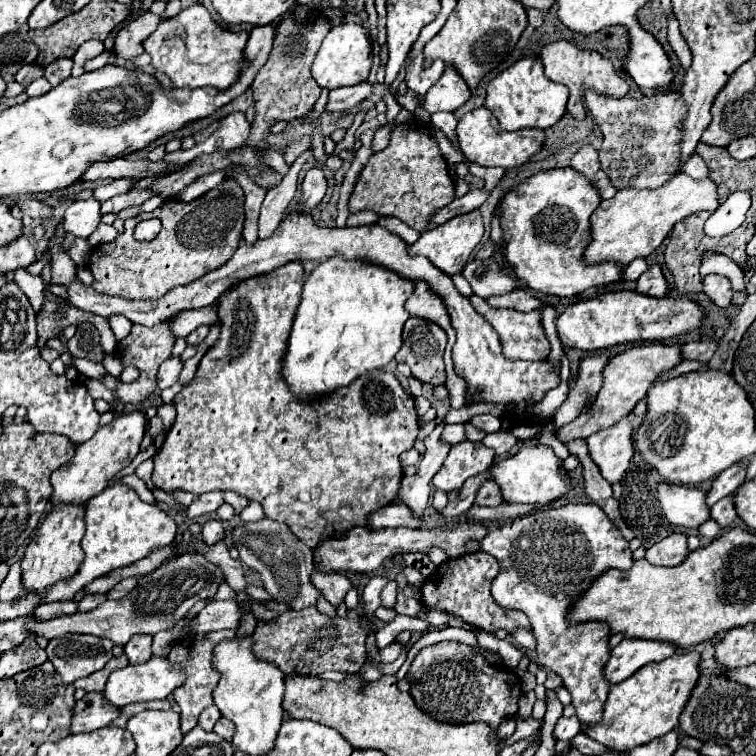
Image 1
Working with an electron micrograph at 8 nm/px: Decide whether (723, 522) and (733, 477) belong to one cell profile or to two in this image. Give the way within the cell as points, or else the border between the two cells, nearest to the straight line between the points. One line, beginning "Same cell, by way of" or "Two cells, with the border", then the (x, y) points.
Two cells, with the border (710, 508), (713, 507), (713, 505), (715, 505), (717, 501), (720, 501), (721, 499), (727, 497), (727, 495), (732, 495)

